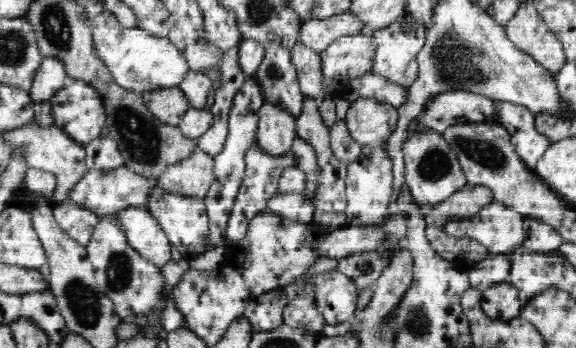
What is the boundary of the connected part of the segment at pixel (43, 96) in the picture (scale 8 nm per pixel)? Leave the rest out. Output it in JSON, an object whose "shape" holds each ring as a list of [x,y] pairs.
{"shape":[[[44,58],[42,66],[37,70],[37,74],[32,80],[29,90],[29,100],[36,107],[40,107],[44,102],[49,102],[56,94],[69,83],[64,67],[61,62],[53,58]]]}

